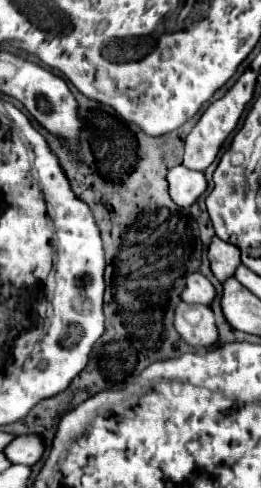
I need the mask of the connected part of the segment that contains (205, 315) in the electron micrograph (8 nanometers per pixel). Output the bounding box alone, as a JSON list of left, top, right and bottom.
[174,303,218,347]

